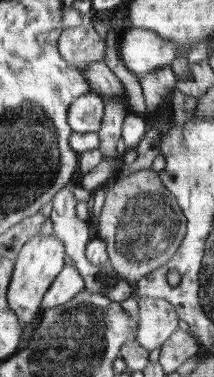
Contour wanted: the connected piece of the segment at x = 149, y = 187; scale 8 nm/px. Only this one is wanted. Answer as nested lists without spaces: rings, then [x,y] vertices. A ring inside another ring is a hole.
[[[151,169],[136,171],[128,176],[119,177],[113,180],[113,183],[107,182],[107,195],[105,195],[104,204],[99,214],[99,224],[97,232],[99,238],[103,239],[108,252],[109,264],[117,272],[127,279],[131,284],[147,276],[152,270],[162,268],[167,264],[171,257],[177,252],[177,248],[185,238],[185,213],[181,211],[175,195],[163,186],[159,178],[153,174]]]

